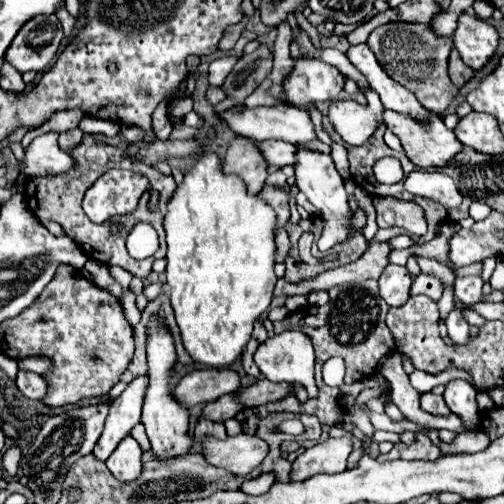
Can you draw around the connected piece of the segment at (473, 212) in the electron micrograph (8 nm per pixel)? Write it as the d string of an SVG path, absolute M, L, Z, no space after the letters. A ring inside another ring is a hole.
M473 201L469 208L469 215L475 221L484 220L491 212L492 209L486 203L482 203L482 201Z

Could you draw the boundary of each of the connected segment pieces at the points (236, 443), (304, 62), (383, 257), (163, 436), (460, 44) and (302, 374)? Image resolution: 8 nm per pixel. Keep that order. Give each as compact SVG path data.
M240 433L236 437L226 437L224 441L216 441L214 437L206 437L202 441L202 455L210 465L228 469L236 475L246 475L256 469L268 453L268 445L254 437Z
M294 59L294 71L286 79L284 89L286 89L290 105L306 107L306 105L312 105L314 101L336 99L336 95L344 89L344 75L336 67L326 65L320 59Z
M372 241L366 249L366 253L358 259L358 261L352 261L348 265L340 265L336 269L330 269L330 271L324 271L320 277L314 277L314 279L306 279L306 281L300 281L296 285L284 281L284 279L278 279L274 289L274 296L276 297L288 297L288 295L308 295L312 291L318 291L318 289L330 289L330 287L336 287L336 285L356 285L356 283L362 283L366 279L378 279L382 275L382 271L386 269L388 265L388 255L390 255L392 247L388 241Z
M156 315L150 319L148 325L148 367L150 367L150 385L146 391L144 399L144 409L142 409L142 423L146 427L146 435L152 443L154 457L160 461L182 457L192 449L192 437L188 433L188 409L184 409L172 395L170 395L170 377L172 369L176 363L176 349L174 349L174 339L168 333L166 325L162 319Z
M462 13L458 17L458 29L454 33L454 47L460 51L462 61L480 71L498 49L498 31L488 21L478 19L476 15Z
M284 331L280 335L274 335L266 339L254 353L254 361L260 369L260 373L270 381L288 381L288 383L300 383L308 392L308 398L316 398L318 388L314 379L314 347L312 341L300 333L300 331Z

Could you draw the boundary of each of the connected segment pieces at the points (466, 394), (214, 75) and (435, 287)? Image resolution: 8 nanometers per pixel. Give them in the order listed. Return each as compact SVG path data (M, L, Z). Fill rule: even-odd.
M454 379L446 383L444 399L448 409L460 417L466 431L478 431L480 429L480 409L476 403L476 391L470 383L462 379Z
M226 56L211 62L208 69L210 85L221 86L237 61L236 57Z
M420 273L420 277L412 285L412 295L426 295L432 301L438 301L442 291L444 291L444 283L428 273Z

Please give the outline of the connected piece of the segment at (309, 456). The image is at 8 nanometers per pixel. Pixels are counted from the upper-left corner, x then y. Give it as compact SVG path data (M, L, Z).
M330 437L328 441L318 443L312 449L306 449L306 453L294 461L292 481L306 481L318 473L334 475L338 471L346 471L346 461L350 453L352 453L350 437L338 439Z

